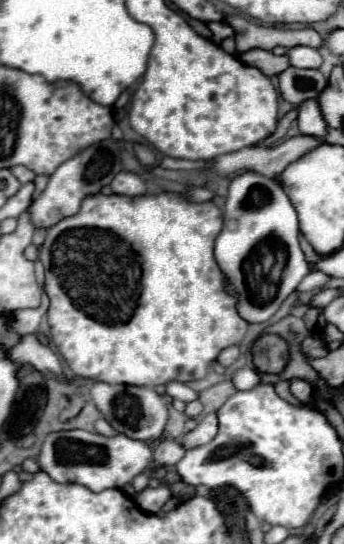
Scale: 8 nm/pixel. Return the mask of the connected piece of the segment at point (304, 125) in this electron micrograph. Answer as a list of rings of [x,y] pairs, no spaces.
[[[313,100],[313,102],[303,102],[299,106],[299,130],[301,134],[307,134],[307,136],[313,136],[313,138],[325,138],[327,134],[327,122],[323,120],[323,114],[321,114],[321,108],[319,108],[319,102]]]

